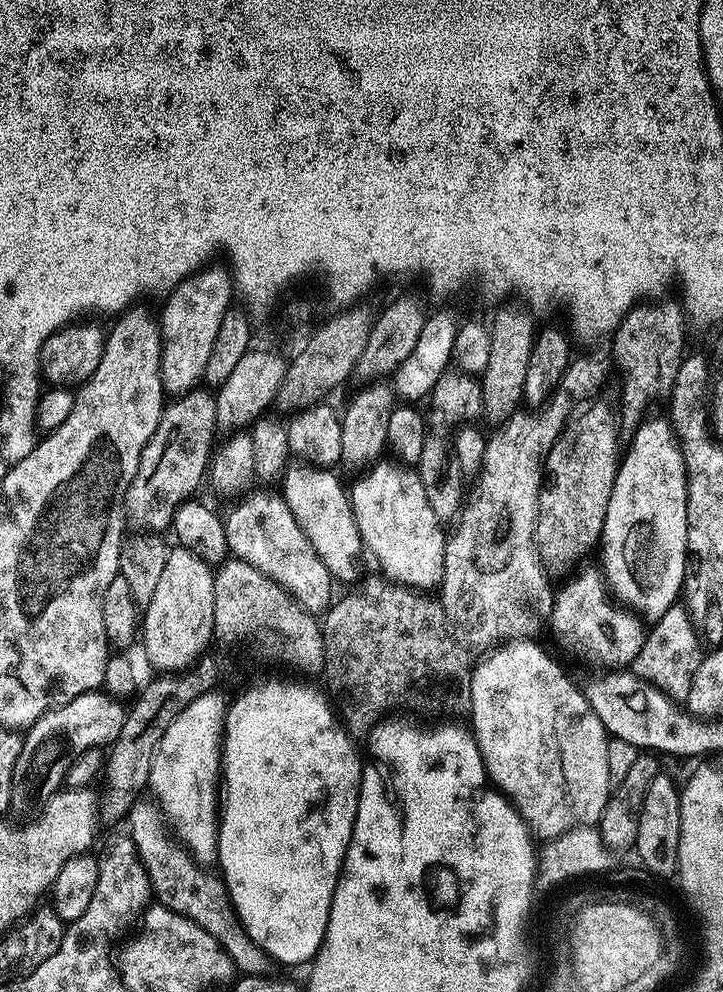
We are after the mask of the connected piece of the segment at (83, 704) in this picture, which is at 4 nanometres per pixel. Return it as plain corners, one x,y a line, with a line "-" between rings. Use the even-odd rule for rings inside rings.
103,690
87,692
74,698
61,708
47,712
33,722
23,737
21,756
13,774
12,801
17,808
39,805
49,796
61,791
68,777
70,766
86,750
110,746
122,734
126,708
117,697

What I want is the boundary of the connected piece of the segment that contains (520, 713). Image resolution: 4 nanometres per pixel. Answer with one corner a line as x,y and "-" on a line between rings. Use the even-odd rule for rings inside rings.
524,639
509,640
493,647
485,655
489,656
484,661
472,668
472,681
470,682
470,702
472,703
470,719
472,719
472,724
470,723
470,731
476,737
476,745
484,759
484,768
488,771
489,781
511,800
520,817
528,823
529,829
539,839
541,836
541,841
547,842
553,840
555,836
561,836
575,828
586,828
595,825
599,821
602,810
606,806
608,797
614,787
610,782
610,769
608,763
606,763
606,750
608,749
610,737
608,731
602,726
602,722
588,704
588,700
585,699
583,691
578,686
576,688
571,678
534,641

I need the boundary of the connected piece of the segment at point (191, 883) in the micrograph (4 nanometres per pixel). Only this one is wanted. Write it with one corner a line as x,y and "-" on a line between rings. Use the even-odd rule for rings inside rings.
137,799
126,817
130,843
148,876
148,886
155,903
163,908
174,910
174,914
182,914
190,918
210,938
220,943
228,953
235,971
246,976
263,976
269,971
270,962
260,948
256,947
239,928
234,917
232,905
228,902
228,892
224,889
224,881
219,875
208,873
209,869
201,864
174,835
159,804
151,799

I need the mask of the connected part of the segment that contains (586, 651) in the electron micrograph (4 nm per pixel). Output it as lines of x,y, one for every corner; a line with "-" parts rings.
588,568
577,576
572,576
561,588
555,589
552,597
552,614
550,617
552,632
556,640
568,652
573,652
580,660
600,668
596,670
624,670
638,658
638,650
642,650
646,635
646,624
635,612
617,602
604,579
603,571

